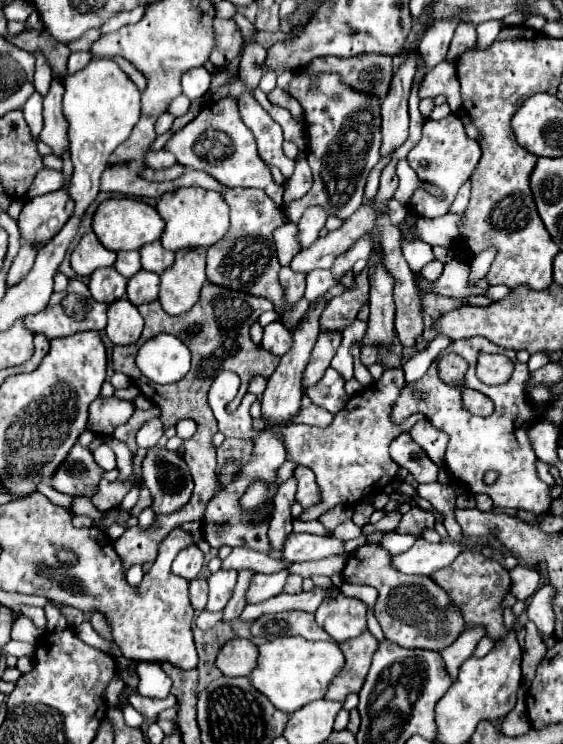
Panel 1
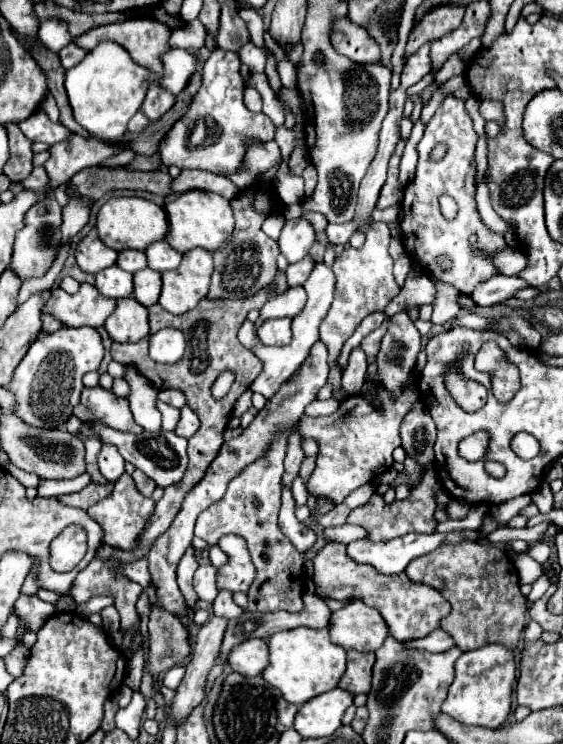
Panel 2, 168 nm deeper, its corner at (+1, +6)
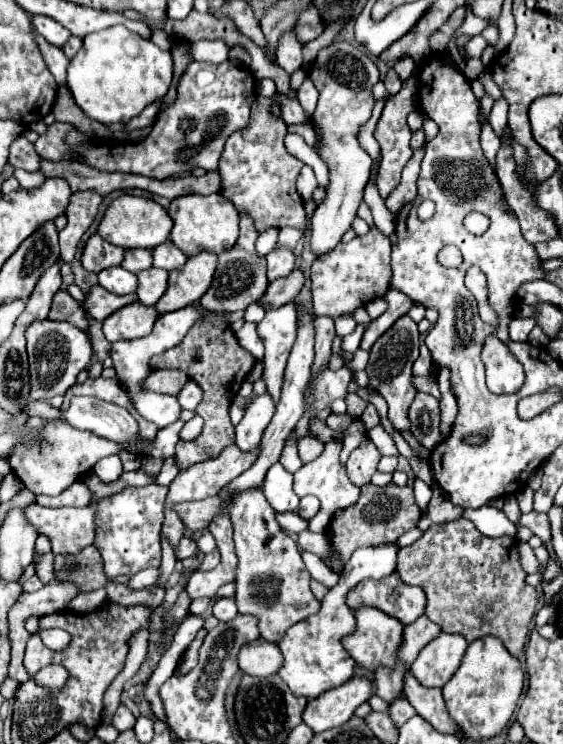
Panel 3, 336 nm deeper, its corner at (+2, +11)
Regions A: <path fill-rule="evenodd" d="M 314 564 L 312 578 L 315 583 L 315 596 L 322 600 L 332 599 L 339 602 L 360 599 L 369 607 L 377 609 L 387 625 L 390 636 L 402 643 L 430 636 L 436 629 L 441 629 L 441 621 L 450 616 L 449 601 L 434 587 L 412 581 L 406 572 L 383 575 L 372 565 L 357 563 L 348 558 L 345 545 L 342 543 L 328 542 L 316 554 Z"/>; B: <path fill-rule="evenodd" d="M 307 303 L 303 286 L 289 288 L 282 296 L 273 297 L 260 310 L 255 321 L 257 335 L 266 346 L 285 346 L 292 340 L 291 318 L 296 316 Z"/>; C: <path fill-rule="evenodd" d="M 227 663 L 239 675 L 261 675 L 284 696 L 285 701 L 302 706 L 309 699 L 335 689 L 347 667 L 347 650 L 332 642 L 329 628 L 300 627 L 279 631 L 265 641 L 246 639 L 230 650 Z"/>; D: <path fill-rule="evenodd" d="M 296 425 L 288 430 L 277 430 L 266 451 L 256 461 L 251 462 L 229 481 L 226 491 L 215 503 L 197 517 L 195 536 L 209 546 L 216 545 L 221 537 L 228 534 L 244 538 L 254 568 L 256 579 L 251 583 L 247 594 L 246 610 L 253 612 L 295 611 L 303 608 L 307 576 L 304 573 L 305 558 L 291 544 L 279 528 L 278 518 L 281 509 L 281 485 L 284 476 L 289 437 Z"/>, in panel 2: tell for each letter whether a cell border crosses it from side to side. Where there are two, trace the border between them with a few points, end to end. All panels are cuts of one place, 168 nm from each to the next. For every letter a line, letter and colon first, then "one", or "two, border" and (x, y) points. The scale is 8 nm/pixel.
A: one
B: two, border (290, 318), (288, 316), (270, 317), (257, 328)
C: two, border (266, 641), (268, 659), (261, 674)
D: one

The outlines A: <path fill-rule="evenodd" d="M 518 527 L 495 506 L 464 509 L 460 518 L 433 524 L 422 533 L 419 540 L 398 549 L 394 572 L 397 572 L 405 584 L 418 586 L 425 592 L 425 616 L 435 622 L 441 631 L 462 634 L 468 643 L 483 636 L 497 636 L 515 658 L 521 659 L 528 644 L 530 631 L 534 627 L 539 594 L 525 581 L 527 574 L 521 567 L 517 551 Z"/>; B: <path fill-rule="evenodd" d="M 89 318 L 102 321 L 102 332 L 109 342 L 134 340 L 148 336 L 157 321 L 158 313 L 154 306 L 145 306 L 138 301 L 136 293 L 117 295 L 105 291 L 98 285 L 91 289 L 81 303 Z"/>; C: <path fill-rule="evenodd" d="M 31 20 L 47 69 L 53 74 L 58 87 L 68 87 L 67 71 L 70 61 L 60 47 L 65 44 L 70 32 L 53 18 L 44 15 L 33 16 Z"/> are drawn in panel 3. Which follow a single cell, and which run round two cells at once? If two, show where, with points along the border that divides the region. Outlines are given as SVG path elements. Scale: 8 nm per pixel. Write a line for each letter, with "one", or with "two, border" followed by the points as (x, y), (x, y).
A: two, border (461, 517), (468, 519), (487, 536), (507, 535), (515, 537)
B: two, border (137, 301), (120, 307), (102, 321)
C: two, border (36, 33), (38, 32), (50, 43), (59, 47)

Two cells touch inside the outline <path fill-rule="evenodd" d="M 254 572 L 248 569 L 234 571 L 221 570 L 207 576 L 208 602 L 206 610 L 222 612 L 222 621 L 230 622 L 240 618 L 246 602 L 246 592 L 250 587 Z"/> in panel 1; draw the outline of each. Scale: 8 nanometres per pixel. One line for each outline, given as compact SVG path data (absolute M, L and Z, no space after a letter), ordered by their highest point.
M234 569L221 570L207 576L208 582L208 602L206 610L209 612L223 612L232 591L238 581L238 571Z
M248 569L238 572L238 581L234 591L232 591L231 599L229 599L225 609L222 612L222 621L230 622L237 618L240 618L241 613L246 602L246 592L250 587L251 578L253 578L254 572Z

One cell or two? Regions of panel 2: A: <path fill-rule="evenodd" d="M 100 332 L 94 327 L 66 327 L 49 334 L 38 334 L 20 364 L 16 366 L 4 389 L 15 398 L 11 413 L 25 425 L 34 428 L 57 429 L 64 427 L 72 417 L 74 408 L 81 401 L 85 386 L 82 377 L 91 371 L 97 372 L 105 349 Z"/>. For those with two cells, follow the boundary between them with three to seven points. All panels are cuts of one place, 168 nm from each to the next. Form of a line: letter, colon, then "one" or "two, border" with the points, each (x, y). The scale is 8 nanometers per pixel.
A: one

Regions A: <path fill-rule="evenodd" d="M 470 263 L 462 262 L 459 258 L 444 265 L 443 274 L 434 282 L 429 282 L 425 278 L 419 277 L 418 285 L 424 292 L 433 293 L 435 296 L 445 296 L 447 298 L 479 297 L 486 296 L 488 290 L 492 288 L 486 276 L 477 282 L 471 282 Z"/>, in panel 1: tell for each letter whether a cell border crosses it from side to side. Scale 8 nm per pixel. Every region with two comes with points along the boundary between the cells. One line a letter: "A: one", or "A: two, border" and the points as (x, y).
A: one

